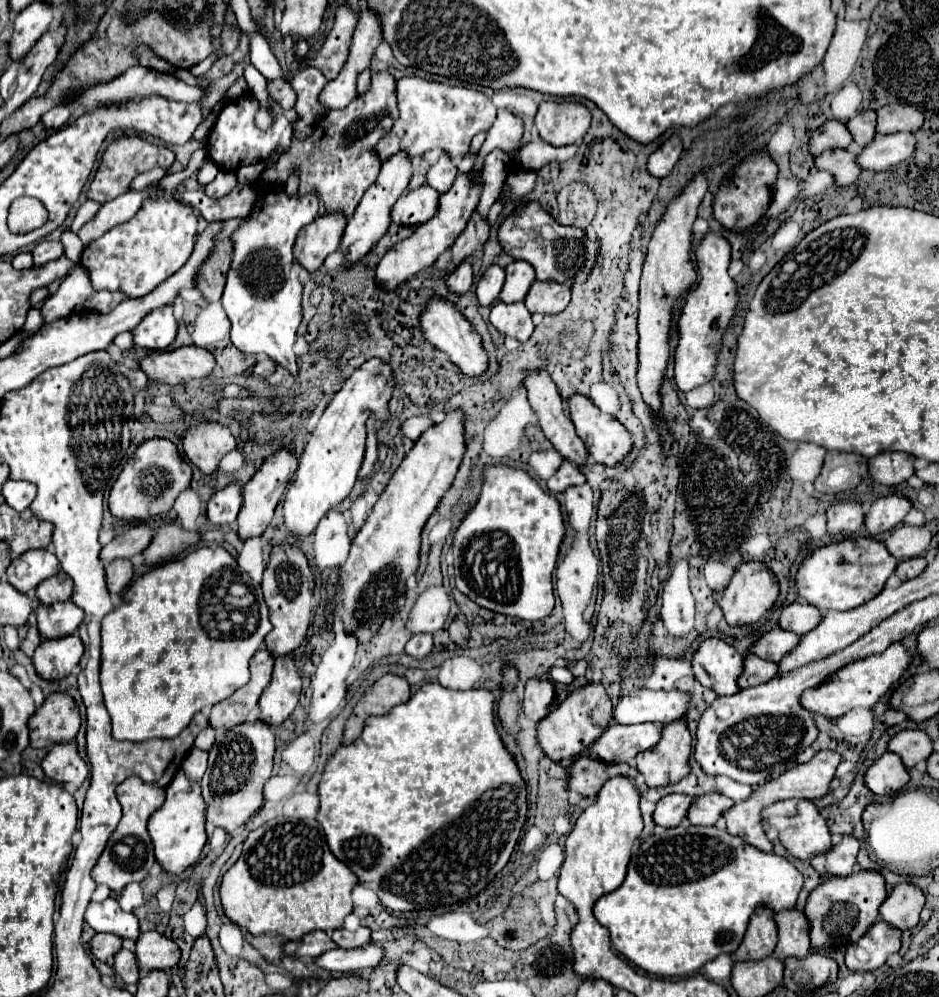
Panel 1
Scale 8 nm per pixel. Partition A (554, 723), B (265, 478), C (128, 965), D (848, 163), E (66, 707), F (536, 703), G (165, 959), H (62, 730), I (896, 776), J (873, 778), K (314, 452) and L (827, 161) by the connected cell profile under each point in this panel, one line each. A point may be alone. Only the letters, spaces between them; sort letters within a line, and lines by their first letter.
A
B
C
D L
E H
F
G
I J
K

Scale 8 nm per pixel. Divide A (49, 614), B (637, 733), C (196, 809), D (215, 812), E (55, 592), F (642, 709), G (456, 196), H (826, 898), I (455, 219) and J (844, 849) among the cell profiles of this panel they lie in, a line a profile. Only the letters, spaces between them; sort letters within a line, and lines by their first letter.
A
B
C
D
E
F
G I
H
J

